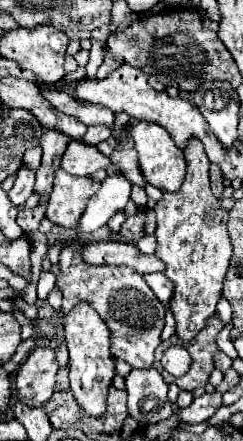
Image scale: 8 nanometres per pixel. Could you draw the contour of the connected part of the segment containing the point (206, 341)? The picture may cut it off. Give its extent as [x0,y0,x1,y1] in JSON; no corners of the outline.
[155,317,223,391]

